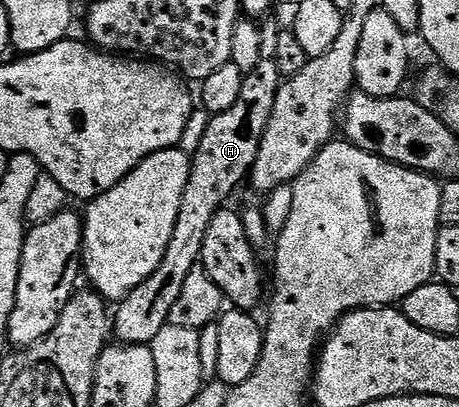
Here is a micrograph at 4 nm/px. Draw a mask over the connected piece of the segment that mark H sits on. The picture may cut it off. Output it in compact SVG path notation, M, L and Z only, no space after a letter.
M271 20L262 22L261 55L263 58L261 63L257 63L257 67L253 67L253 71L245 74L241 83L241 96L238 97L237 103L233 103L229 111L221 111L212 116L211 122L205 127L205 136L201 138L201 147L197 147L197 151L190 154L189 183L185 183L185 195L181 195L181 211L177 211L177 223L173 223L173 236L169 238L169 247L165 247L165 255L157 271L153 271L153 275L149 275L145 283L141 283L129 296L118 302L116 309L119 310L114 310L113 333L124 345L150 345L153 339L157 339L157 331L161 331L161 327L169 323L169 311L173 311L173 302L181 295L189 271L193 271L193 267L200 264L201 247L205 247L205 234L209 231L209 223L213 223L213 215L217 215L217 211L230 202L227 200L234 195L235 188L242 181L244 184L250 178L251 168L261 149L266 128L269 127L269 115L273 115L273 103L277 103L277 91L281 84L279 68L274 59L277 55L277 35L281 25L280 22Z

